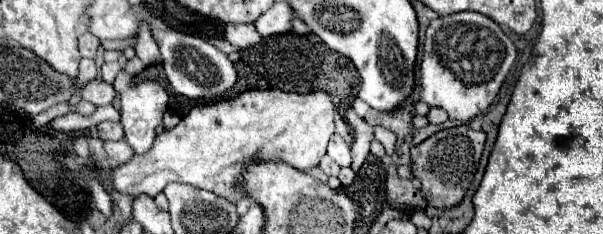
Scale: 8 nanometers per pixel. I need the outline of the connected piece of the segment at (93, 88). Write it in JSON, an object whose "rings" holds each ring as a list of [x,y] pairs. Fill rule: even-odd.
{"rings":[[[90,80],[82,90],[82,100],[86,102],[92,102],[96,106],[106,106],[106,104],[114,104],[116,100],[116,92],[112,88],[112,84],[104,82],[104,80]]]}

